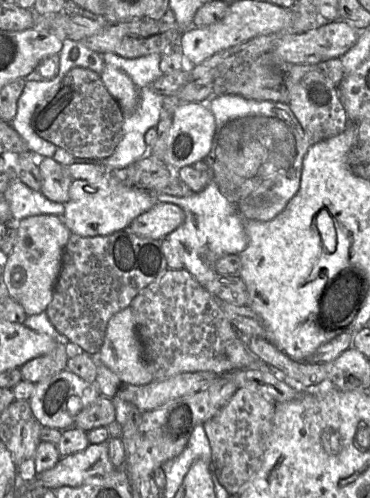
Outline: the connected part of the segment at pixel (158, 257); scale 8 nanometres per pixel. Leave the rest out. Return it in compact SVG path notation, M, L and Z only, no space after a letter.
M128 227L93 237L71 233L64 247L53 297L46 309L47 316L76 351L97 356L109 319L128 307L143 288L159 279L167 269L161 240L139 236Z

